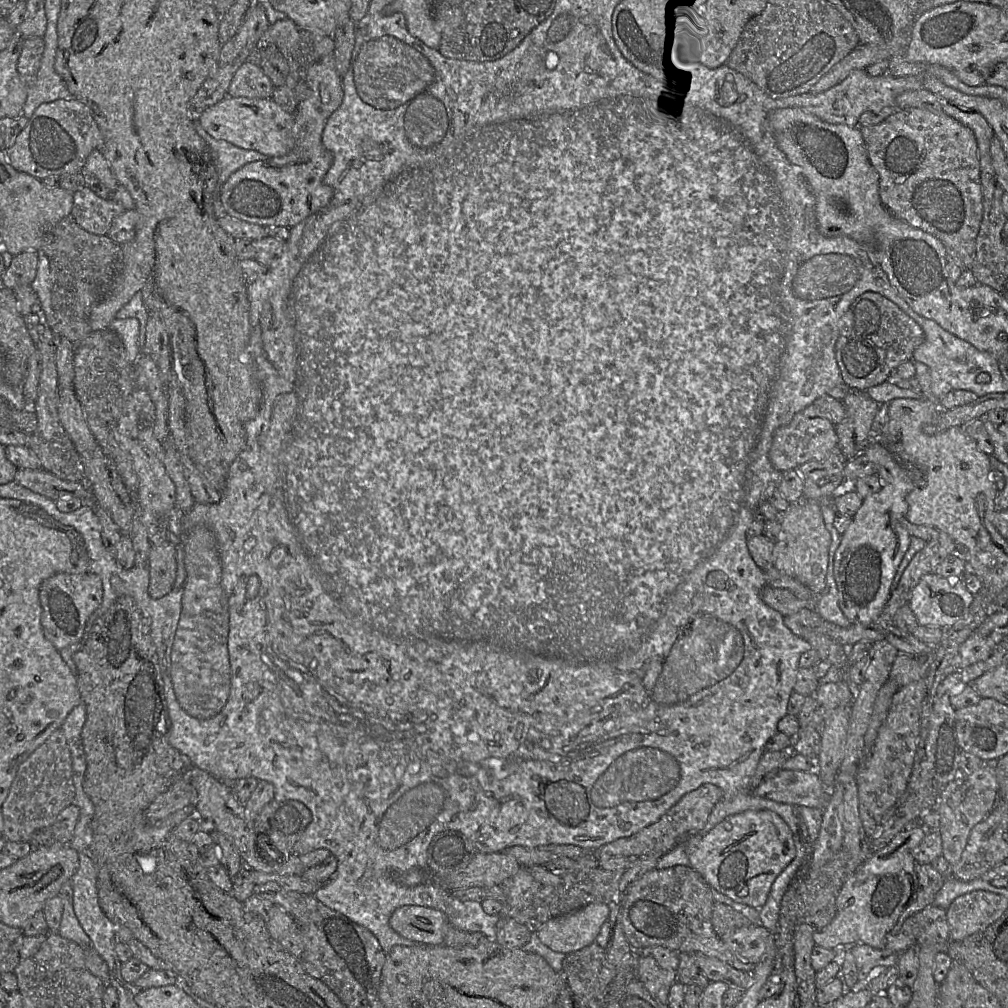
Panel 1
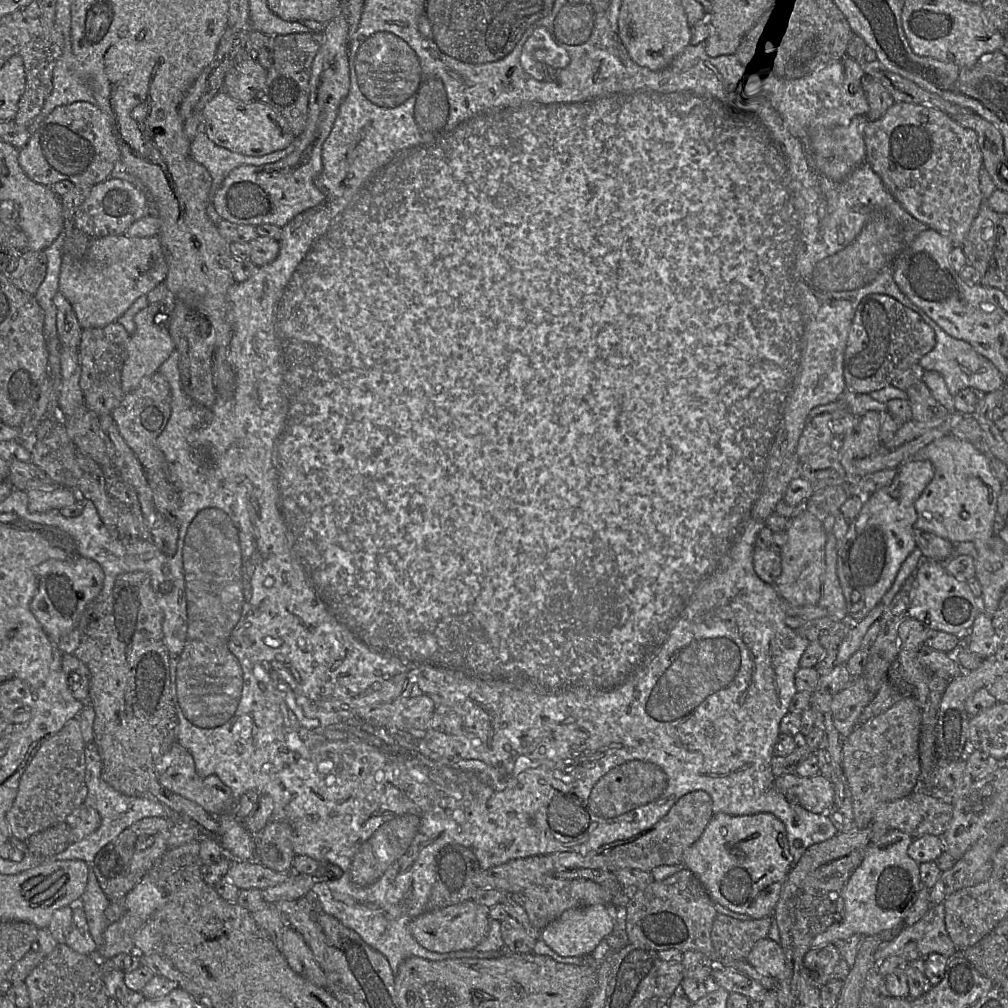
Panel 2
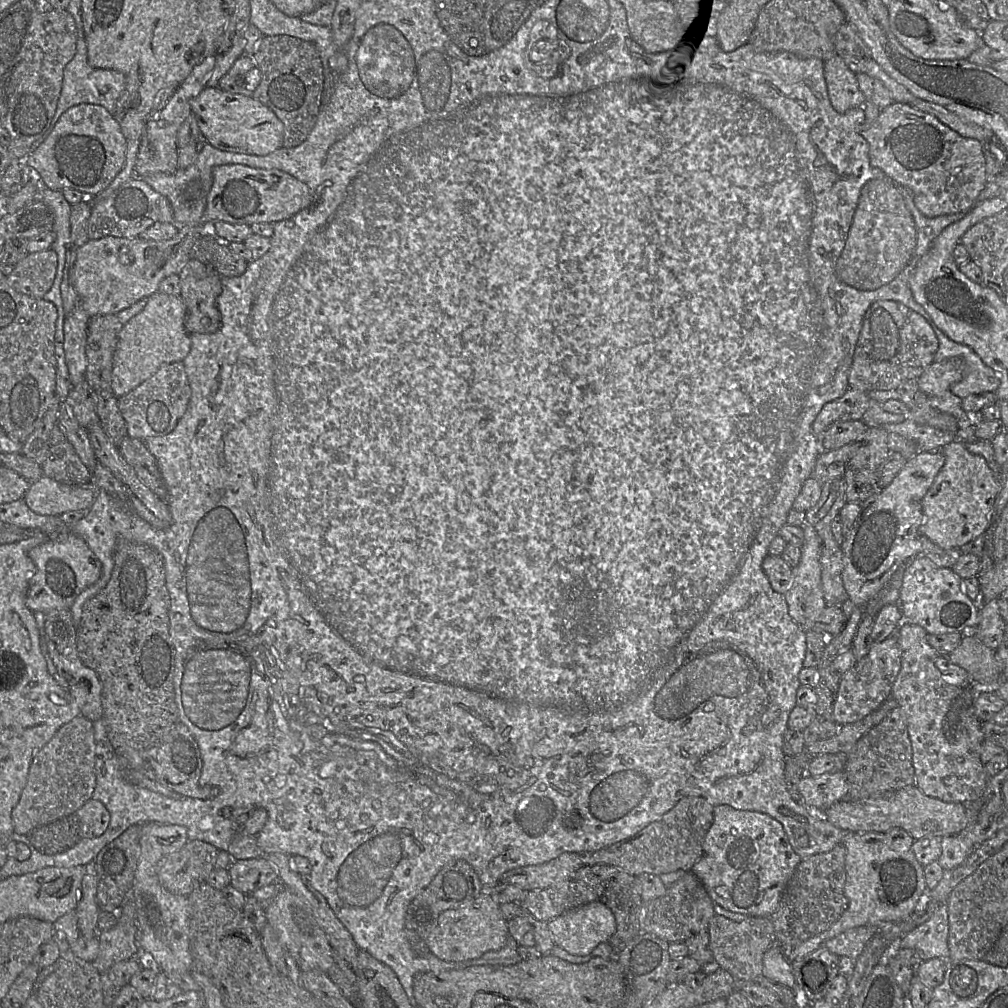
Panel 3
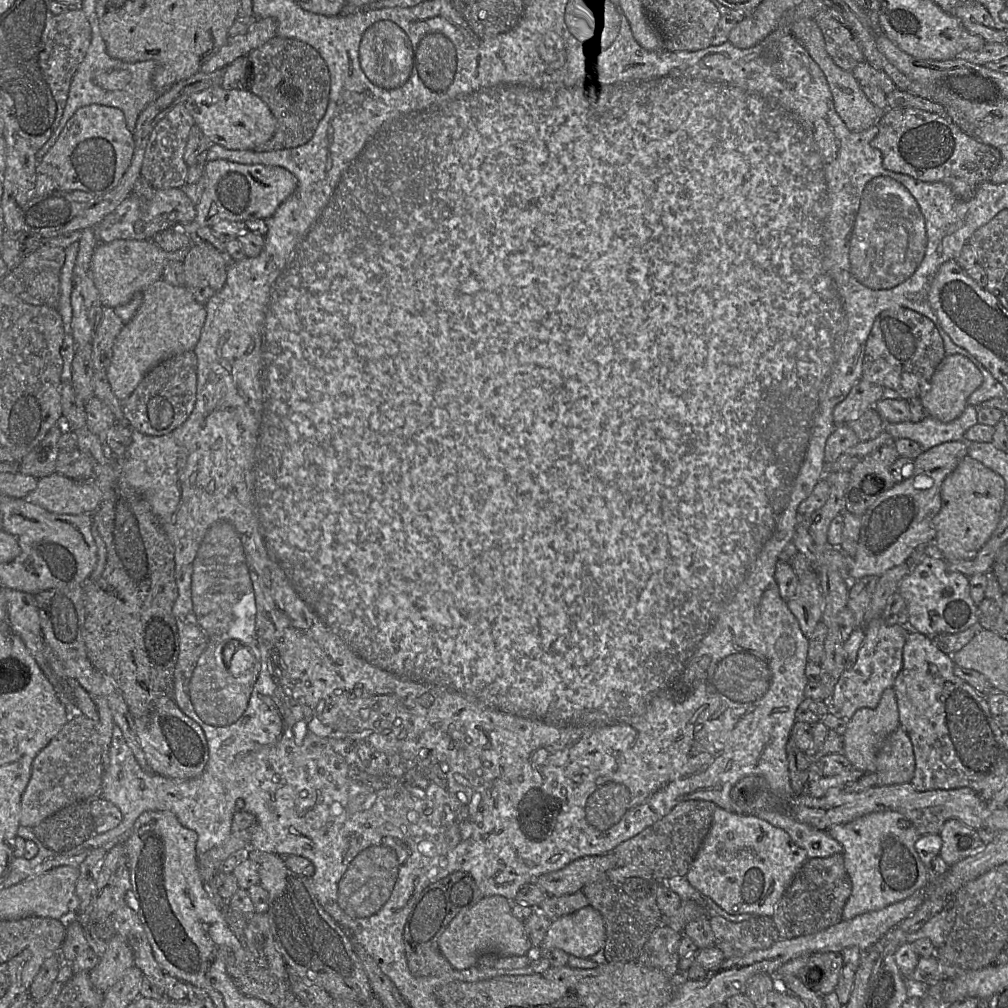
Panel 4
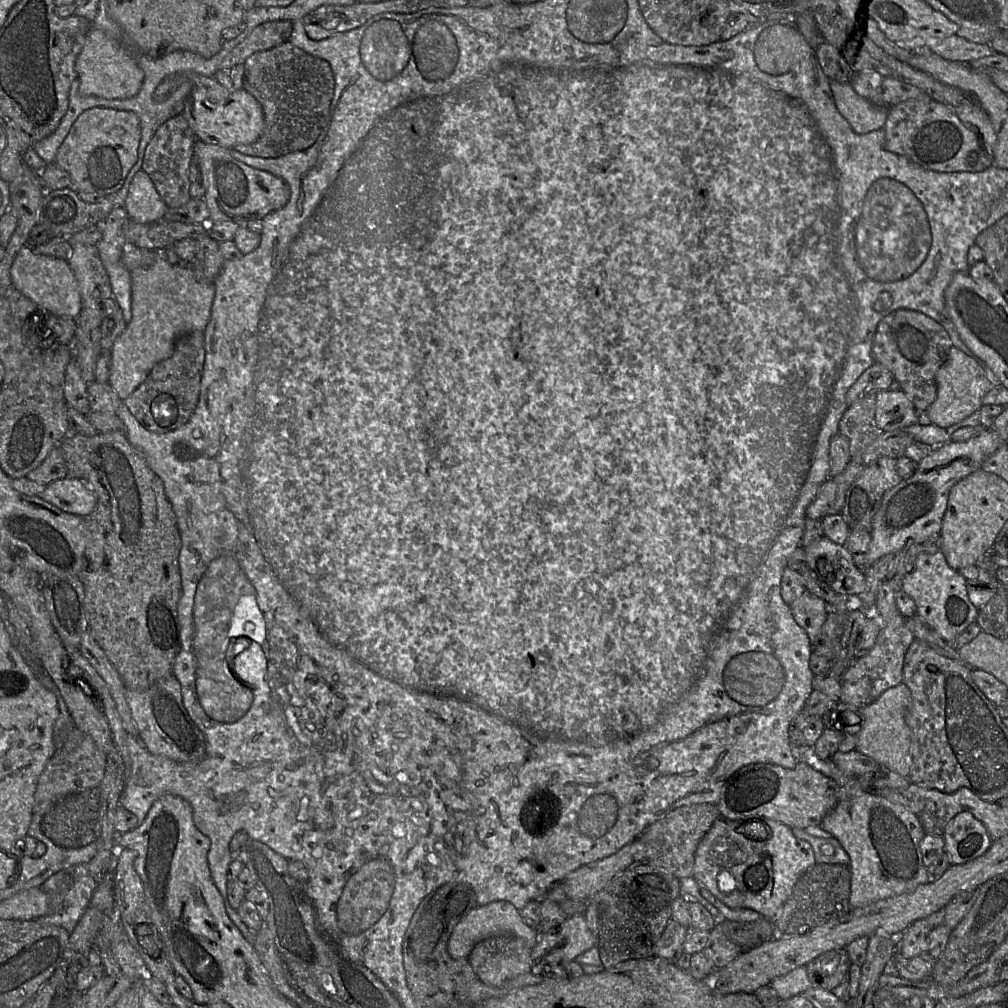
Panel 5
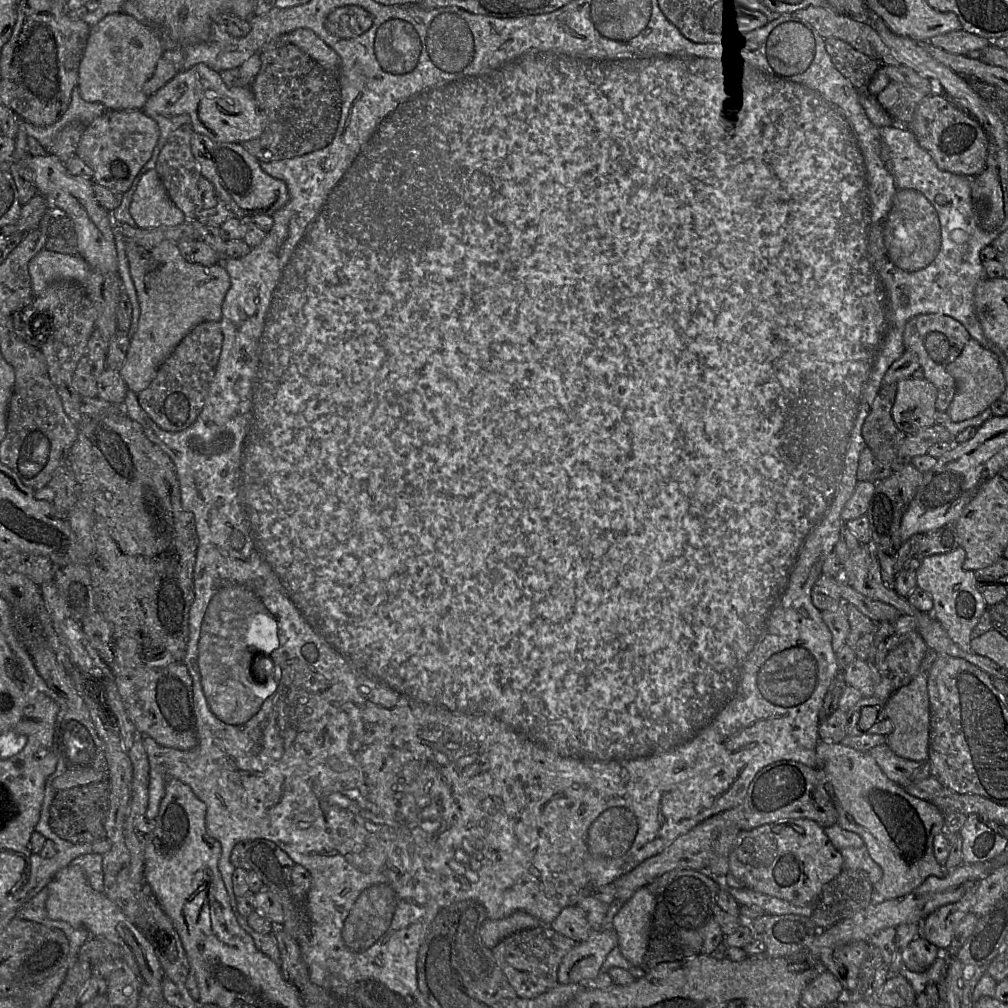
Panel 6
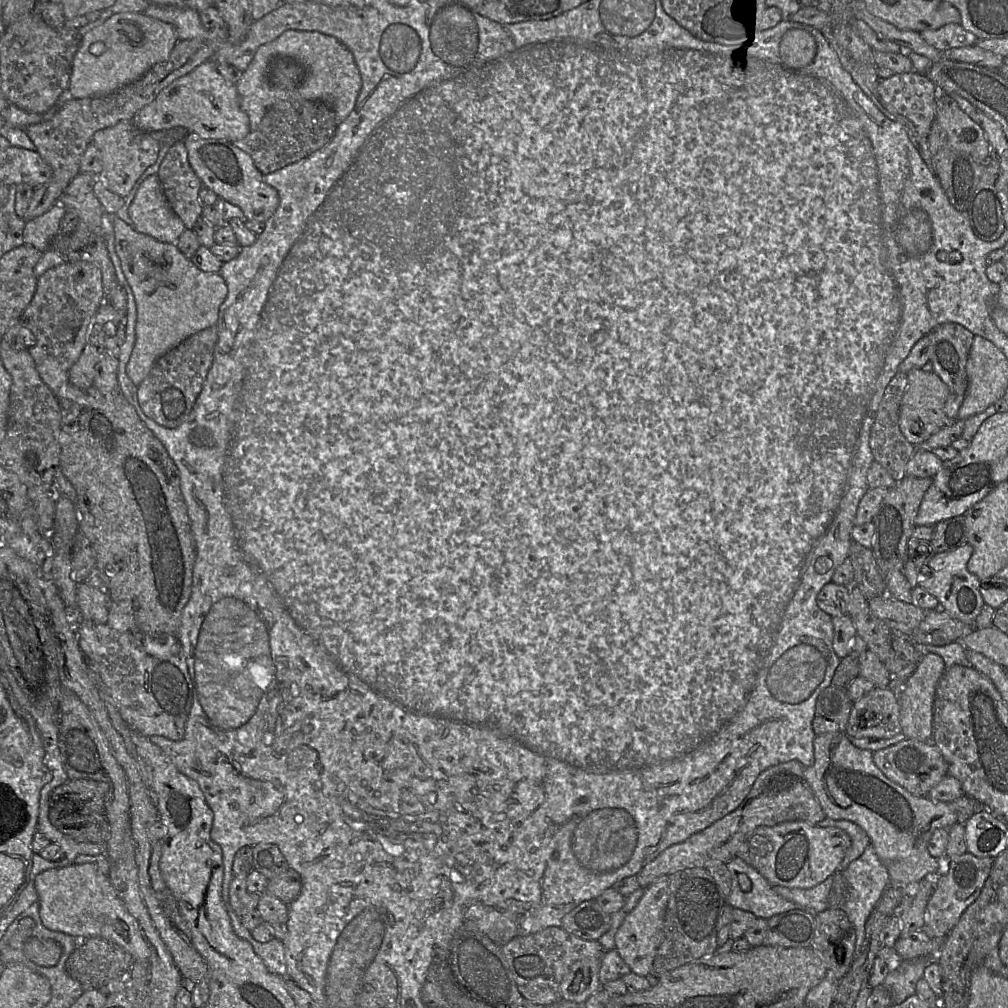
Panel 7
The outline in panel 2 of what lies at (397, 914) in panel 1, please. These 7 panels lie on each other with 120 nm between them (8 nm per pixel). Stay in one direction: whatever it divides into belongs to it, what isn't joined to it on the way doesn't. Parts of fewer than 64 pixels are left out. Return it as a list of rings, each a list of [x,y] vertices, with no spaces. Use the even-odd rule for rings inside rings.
[[[467,900],[419,914],[411,921],[409,930],[414,939],[427,950],[448,953],[475,949],[488,934],[489,920],[488,906]]]

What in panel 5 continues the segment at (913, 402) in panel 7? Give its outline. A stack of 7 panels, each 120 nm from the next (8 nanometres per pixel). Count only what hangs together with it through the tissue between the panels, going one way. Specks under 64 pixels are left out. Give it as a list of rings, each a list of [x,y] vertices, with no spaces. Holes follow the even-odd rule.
[[[882,390],[873,393],[876,398],[875,420],[883,432],[902,430],[918,423],[917,411],[901,390]]]

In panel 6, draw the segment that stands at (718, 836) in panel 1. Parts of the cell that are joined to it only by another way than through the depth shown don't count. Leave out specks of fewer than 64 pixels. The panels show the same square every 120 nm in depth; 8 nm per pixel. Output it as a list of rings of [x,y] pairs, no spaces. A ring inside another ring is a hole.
[[[787,819],[742,830],[729,856],[729,873],[744,887],[796,906],[815,905],[826,883],[843,869],[842,853],[811,819]]]

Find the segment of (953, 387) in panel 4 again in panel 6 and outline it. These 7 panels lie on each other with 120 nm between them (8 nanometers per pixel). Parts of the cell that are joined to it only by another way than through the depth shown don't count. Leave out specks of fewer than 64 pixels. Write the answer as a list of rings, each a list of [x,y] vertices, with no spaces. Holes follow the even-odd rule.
[[[970,338],[961,354],[948,365],[947,371],[955,379],[956,392],[946,413],[953,422],[973,418],[998,400],[1006,388],[1006,379],[995,353]]]

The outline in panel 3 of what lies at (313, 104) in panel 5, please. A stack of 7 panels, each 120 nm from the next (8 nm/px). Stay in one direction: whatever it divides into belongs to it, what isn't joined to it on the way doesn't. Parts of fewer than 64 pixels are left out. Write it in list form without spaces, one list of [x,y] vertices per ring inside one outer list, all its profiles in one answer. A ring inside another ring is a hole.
[[[288,35],[265,36],[257,44],[252,58],[261,72],[261,80],[252,98],[270,108],[284,125],[283,147],[292,148],[303,143],[313,129],[322,104],[324,68],[314,43]]]

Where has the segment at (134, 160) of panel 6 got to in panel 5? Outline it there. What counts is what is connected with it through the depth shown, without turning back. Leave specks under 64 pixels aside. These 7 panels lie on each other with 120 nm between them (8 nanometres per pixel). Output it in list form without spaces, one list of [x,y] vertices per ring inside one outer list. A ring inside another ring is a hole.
[[[94,107],[85,110],[72,124],[60,145],[54,164],[65,170],[75,192],[110,196],[118,192],[138,160],[140,120],[131,111]]]

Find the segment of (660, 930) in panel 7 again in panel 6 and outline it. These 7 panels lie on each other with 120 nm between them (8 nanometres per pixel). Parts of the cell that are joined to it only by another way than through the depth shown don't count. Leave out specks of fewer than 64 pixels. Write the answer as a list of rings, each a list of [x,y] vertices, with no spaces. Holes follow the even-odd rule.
[[[647,886],[639,888],[624,902],[613,918],[622,955],[634,966],[642,964],[647,951],[656,900]]]

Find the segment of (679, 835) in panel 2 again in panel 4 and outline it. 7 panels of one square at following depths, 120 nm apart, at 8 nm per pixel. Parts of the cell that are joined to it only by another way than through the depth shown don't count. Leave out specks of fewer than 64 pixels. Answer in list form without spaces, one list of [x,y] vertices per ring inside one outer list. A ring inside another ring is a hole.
[[[706,800],[679,803],[655,824],[618,845],[612,853],[617,857],[619,866],[636,866],[656,880],[685,876],[710,831],[717,807],[715,803]]]

